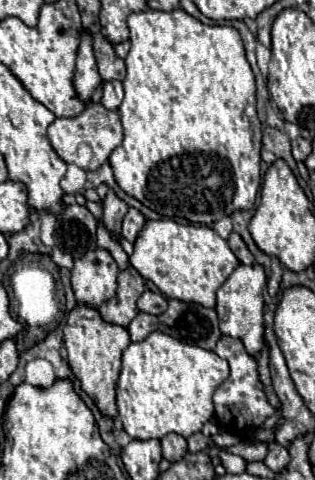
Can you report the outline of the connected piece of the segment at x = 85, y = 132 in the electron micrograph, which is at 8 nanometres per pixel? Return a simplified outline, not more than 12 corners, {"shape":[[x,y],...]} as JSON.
{"shape":[[90,102],[46,132],[66,164],[96,170],[122,144],[116,110]]}

